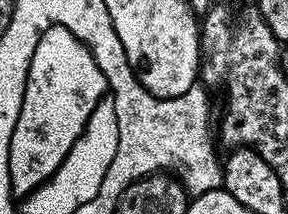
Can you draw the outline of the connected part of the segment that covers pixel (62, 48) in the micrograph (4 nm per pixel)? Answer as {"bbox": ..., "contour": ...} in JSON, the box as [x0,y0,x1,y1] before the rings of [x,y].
{"bbox":[17,21,119,173],"contour":[[[61,21],[59,27],[51,27],[51,31],[33,45],[25,79],[23,93],[17,111],[19,127],[27,129],[27,133],[35,133],[39,141],[43,141],[43,171],[57,173],[63,165],[61,157],[65,157],[67,147],[79,133],[93,101],[99,93],[119,93],[115,87],[103,87],[109,83],[109,75],[101,67],[97,55],[97,43],[79,35],[71,23]]]}

